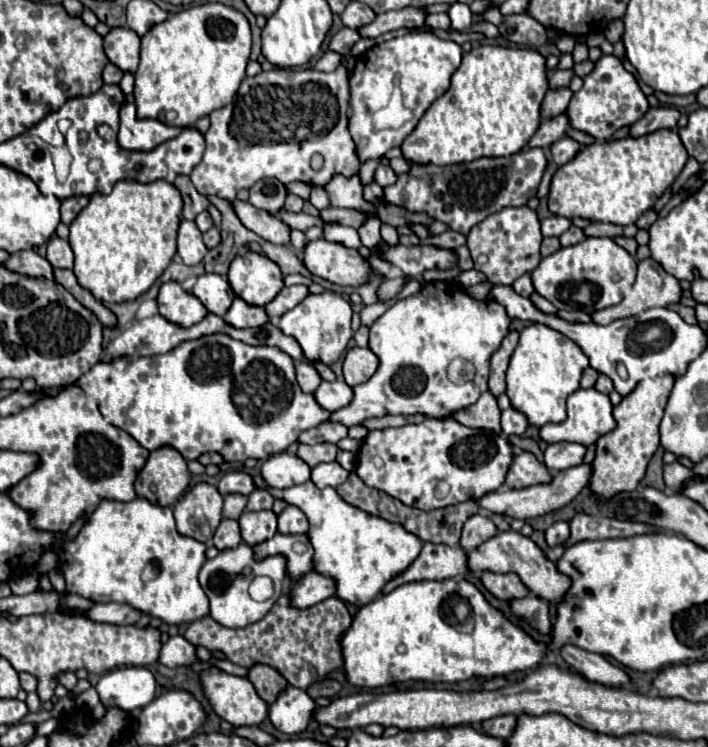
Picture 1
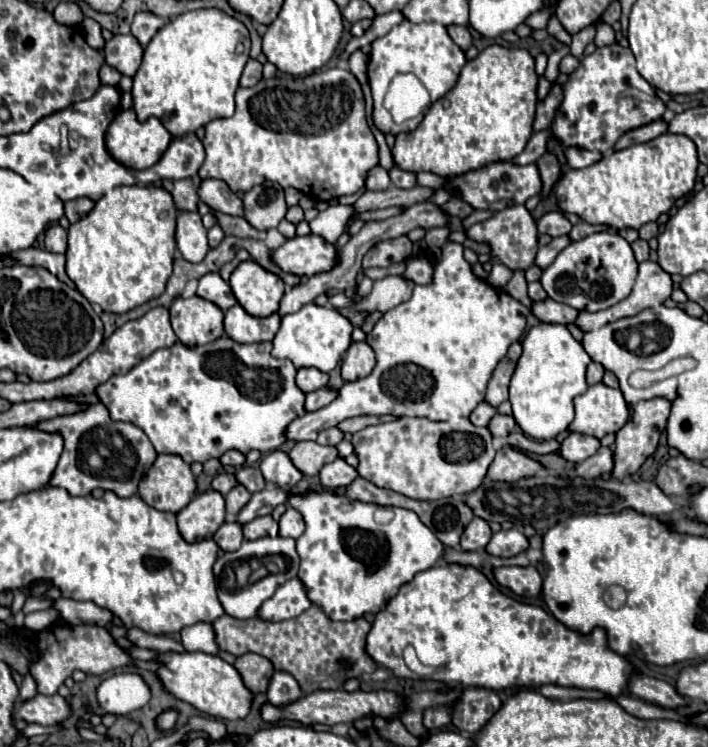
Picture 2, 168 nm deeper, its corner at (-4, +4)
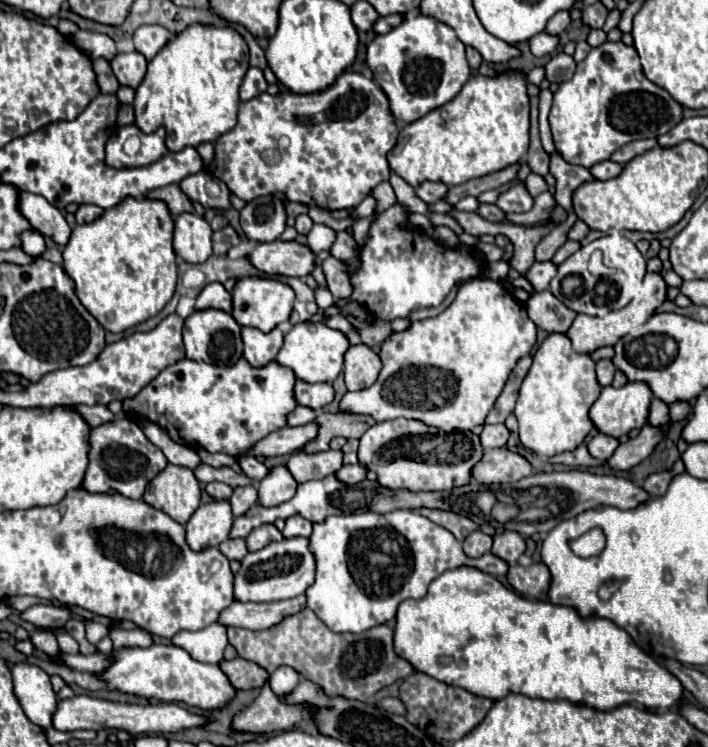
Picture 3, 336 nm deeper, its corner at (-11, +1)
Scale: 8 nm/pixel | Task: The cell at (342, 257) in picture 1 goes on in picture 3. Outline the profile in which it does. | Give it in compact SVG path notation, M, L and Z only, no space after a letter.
M274 240L268 244L258 244L248 254L250 264L268 276L306 276L314 270L314 254L308 246L298 242Z

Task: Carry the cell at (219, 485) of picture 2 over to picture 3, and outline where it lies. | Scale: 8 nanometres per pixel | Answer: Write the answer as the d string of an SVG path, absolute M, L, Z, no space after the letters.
M210 482L204 486L204 490L214 498L214 500L228 500L232 496L232 488L222 482Z

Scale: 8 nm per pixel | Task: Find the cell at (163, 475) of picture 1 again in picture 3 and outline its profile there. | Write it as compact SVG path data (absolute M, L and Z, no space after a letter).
M168 464L164 472L150 480L142 500L184 526L200 506L200 494L200 484L190 468Z

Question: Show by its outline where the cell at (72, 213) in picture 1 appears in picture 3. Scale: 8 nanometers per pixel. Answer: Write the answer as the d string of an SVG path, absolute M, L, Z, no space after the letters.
M82 204L76 212L76 222L78 224L88 224L88 222L94 222L104 210L100 206L94 206L94 204Z

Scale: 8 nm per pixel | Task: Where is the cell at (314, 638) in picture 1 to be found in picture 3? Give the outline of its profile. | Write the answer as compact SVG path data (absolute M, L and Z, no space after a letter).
M304 608L298 614L284 618L280 624L260 632L228 628L228 642L236 648L240 658L256 662L266 672L274 672L278 666L294 668L306 680L320 684L328 696L340 694L354 700L368 700L382 690L382 686L390 686L400 680L400 664L402 678L414 672L410 662L400 656L396 658L394 630L390 626L374 626L360 634L334 634L310 608Z

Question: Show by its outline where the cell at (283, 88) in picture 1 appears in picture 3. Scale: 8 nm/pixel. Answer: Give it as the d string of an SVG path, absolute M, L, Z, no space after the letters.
M344 72L336 84L324 92L302 96L292 92L270 96L264 92L248 102L240 102L238 124L214 142L216 156L208 168L244 202L280 192L288 200L306 206L318 206L330 212L350 210L356 208L374 186L388 180L390 166L386 154L394 148L396 138L398 126L384 90L364 74Z

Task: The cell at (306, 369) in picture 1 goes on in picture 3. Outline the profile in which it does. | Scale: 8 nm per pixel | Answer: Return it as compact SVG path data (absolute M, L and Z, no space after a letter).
M298 380L294 384L294 400L300 406L320 410L334 400L334 388L330 384L304 384Z

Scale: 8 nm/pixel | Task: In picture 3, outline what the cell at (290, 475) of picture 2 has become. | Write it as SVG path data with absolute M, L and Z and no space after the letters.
M276 466L270 470L270 474L258 484L258 504L270 508L278 506L282 502L288 502L296 492L296 480L292 480L292 474L286 466Z

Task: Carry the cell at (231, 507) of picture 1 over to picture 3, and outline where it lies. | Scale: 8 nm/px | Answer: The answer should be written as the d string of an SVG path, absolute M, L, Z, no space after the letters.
M238 486L230 496L230 506L234 516L242 516L250 506L256 504L256 488L254 486Z

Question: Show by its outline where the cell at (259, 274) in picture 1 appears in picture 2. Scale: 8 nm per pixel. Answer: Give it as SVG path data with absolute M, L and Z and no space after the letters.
M253 259L243 261L235 267L229 285L239 305L255 317L267 317L275 313L285 291L281 277L263 269Z

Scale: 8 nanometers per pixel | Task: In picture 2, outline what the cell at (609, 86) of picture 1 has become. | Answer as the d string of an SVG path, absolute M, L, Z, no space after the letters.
M613 43L583 57L581 65L571 73L569 83L563 85L563 103L555 115L551 131L563 145L607 153L625 131L661 119L663 111L665 103L639 75L631 49Z

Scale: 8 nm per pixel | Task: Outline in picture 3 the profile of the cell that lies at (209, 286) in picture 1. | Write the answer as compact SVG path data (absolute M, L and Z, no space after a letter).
M216 282L206 284L204 290L198 294L196 310L208 310L208 308L216 308L224 312L232 310L232 296L224 290L222 284L216 284Z

